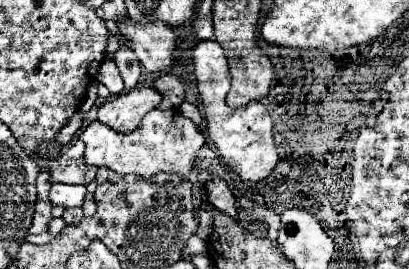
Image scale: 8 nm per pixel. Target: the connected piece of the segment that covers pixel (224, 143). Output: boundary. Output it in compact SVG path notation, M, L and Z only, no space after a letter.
M199 41L193 49L193 65L195 65L197 91L205 107L203 111L205 111L205 123L207 123L207 135L215 143L219 159L225 161L225 167L235 171L243 181L265 179L279 162L275 143L273 143L273 121L267 113L267 107L259 101L253 101L243 109L231 109L225 103L231 75L219 43Z

